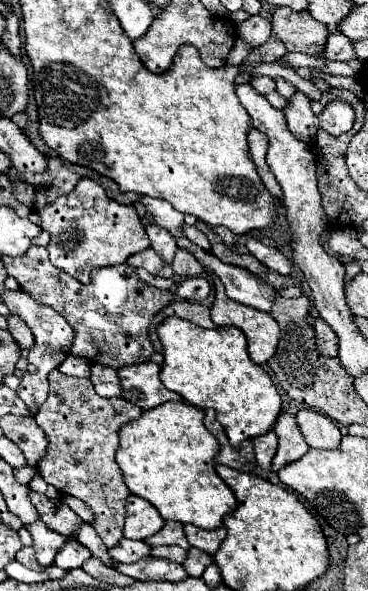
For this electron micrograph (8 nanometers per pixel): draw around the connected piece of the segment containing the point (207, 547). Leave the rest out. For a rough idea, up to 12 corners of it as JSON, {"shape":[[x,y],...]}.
{"shape":[[185,524],[189,544],[211,554],[227,536],[223,526],[203,530]]}

